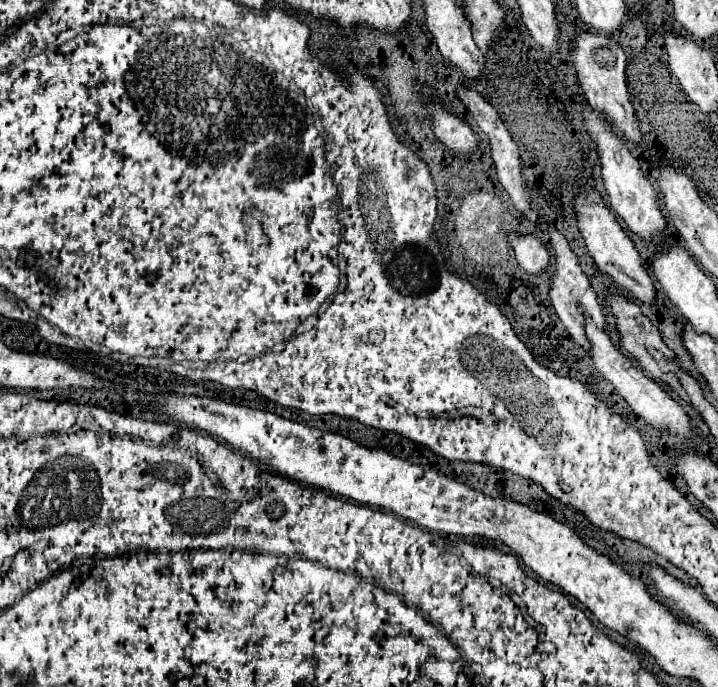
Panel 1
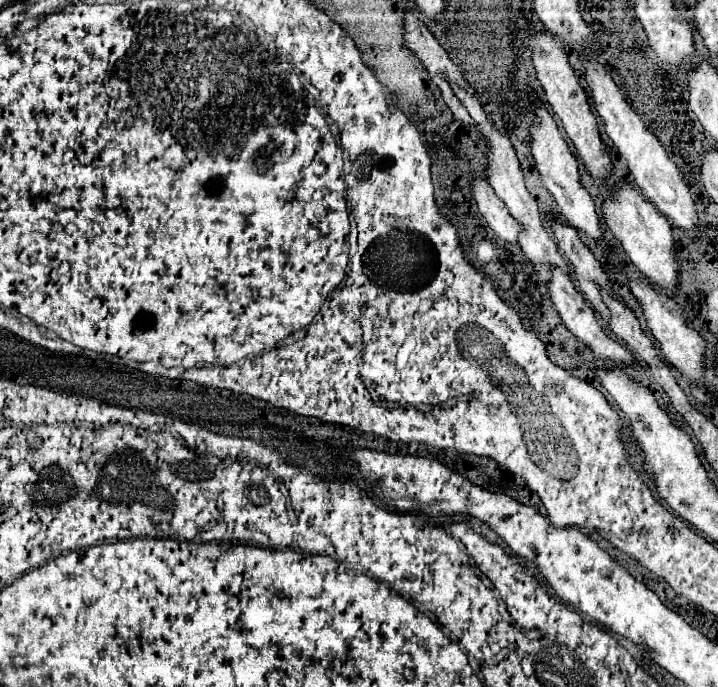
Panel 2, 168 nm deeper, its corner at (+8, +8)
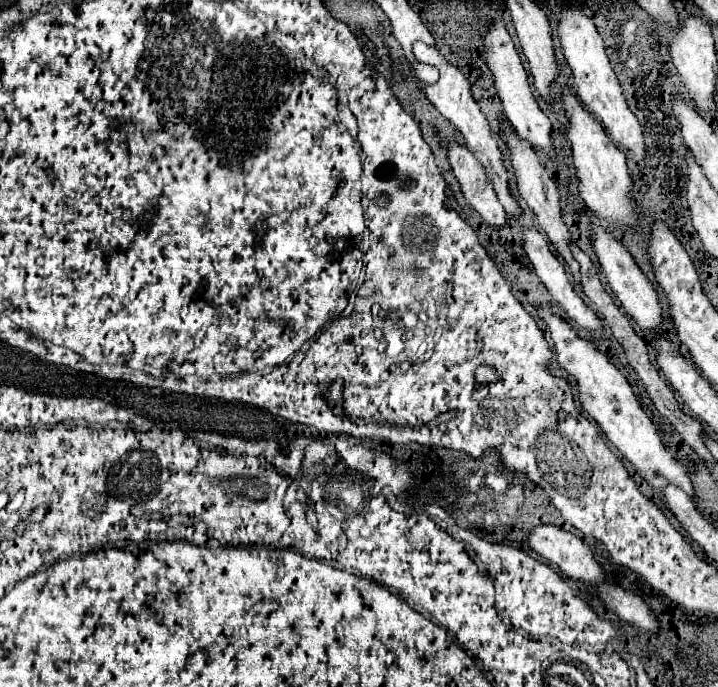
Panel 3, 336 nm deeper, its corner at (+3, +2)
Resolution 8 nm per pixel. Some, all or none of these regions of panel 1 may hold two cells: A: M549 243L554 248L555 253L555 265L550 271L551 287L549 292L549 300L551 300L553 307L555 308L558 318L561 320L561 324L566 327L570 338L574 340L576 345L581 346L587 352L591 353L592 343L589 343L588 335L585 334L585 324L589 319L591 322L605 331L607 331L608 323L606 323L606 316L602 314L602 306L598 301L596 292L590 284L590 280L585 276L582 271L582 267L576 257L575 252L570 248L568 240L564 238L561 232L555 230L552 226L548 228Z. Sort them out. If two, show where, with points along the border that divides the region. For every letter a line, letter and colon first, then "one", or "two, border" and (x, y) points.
A: one

